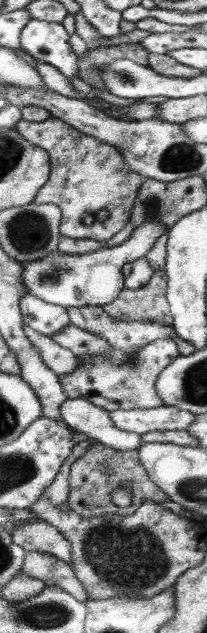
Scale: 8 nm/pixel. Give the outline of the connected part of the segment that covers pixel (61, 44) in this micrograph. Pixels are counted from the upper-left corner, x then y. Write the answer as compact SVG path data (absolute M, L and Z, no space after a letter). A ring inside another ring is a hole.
M31 18L29 22L27 22L27 25L24 25L21 33L21 48L37 60L44 61L56 67L68 78L77 77L77 75L79 75L79 66L77 66L78 55L71 49L69 36L69 33L67 33L62 23Z

